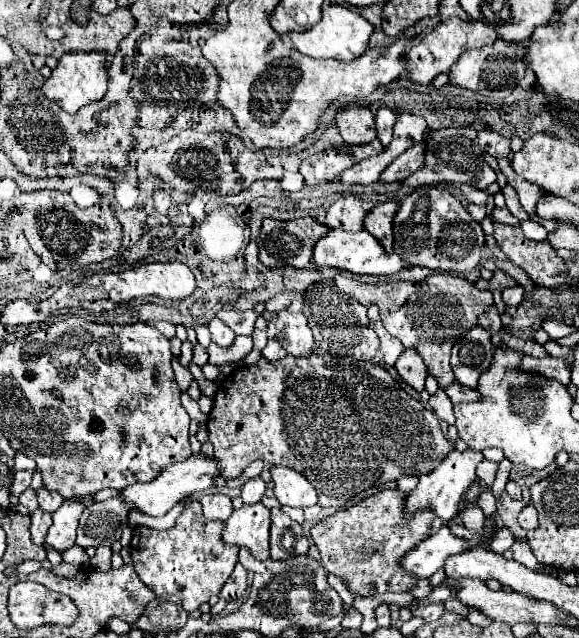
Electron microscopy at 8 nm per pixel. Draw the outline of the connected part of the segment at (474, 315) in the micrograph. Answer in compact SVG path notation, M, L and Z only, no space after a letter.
M437 272L419 282L417 294L405 302L397 312L381 312L381 322L389 334L399 338L405 348L415 348L427 366L427 374L439 382L439 388L449 386L455 374L449 366L449 356L453 342L467 334L475 324L479 314L483 314L493 304L493 294L489 290L477 290L473 282L447 272Z

